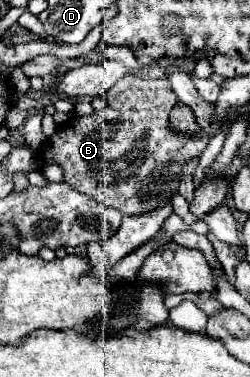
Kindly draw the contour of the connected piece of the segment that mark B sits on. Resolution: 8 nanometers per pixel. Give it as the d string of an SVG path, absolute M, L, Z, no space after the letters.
M127 74L109 90L107 108L89 116L73 116L69 122L57 126L57 130L43 142L43 146L35 154L35 164L39 170L43 170L49 162L59 164L63 168L65 182L71 188L75 188L81 194L89 194L91 198L97 198L101 204L111 206L127 216L157 210L157 206L171 202L177 194L179 170L191 158L199 158L199 154L209 144L209 136L191 136L169 128L169 112L175 104L177 94L173 94L169 80L141 80Z

